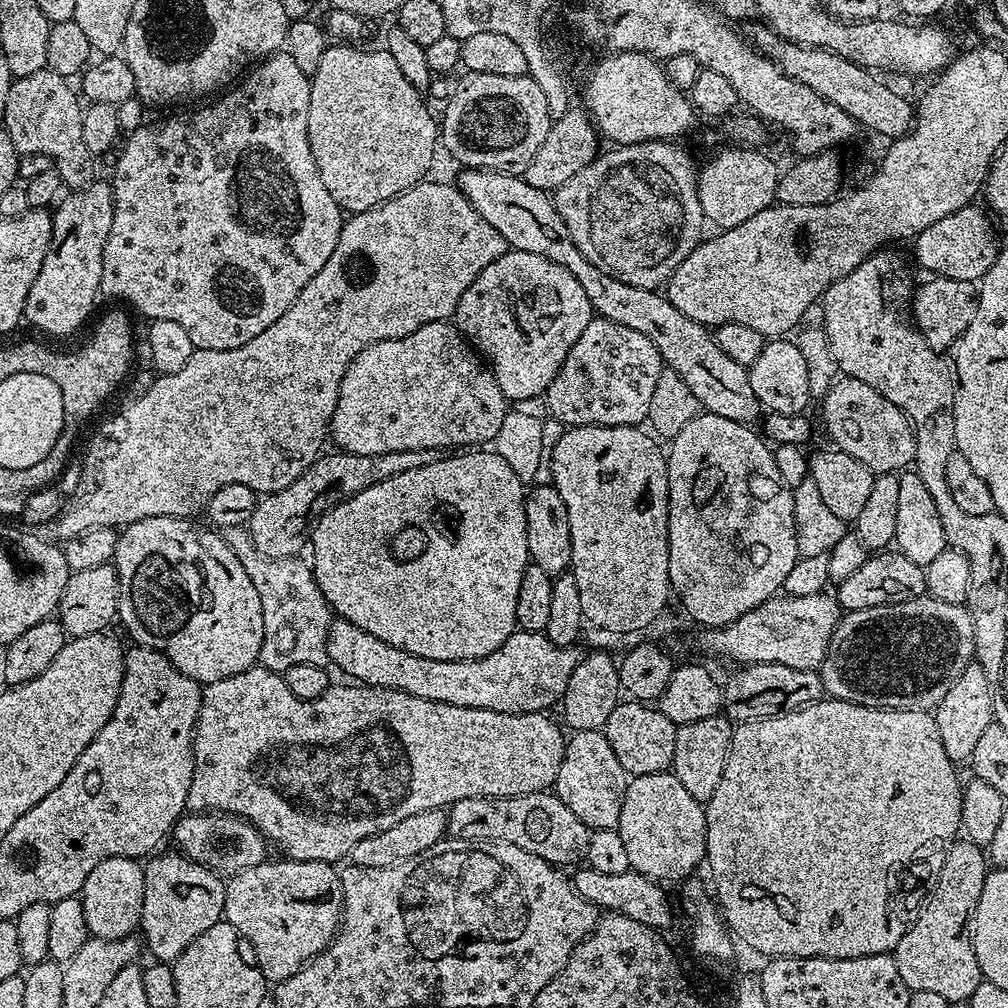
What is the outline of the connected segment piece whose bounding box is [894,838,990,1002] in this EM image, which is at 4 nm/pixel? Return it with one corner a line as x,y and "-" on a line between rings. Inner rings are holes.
960,838
950,846
930,899
894,949
898,974
902,974
902,982
906,982
912,992
930,990
951,1002
969,1001
974,990
978,990
982,977
974,954
970,925
989,871
990,864
981,845

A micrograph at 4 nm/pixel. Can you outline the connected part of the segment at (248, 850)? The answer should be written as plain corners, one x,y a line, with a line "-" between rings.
193,811
176,821
176,827
172,829
170,836
173,841
176,839
175,847
179,851
191,860
197,860
199,864
205,864
217,874
231,874
246,870
250,866
258,866
263,864
269,855
265,836
249,820
235,812

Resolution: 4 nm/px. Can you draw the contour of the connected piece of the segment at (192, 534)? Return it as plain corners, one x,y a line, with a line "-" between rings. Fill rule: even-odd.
159,516
158,518
142,518
138,522
127,525
116,537
116,559
114,567
120,579
120,611
119,623
124,623
124,628
133,636
137,645
152,648
155,652
163,652
182,674
194,678
201,686
213,684
222,678
230,678
234,674
242,674
248,668
253,667
259,661
259,651
262,650
263,640
263,608
259,602
259,594
254,588
250,575
246,574
245,567
238,560
230,545
224,541
223,535
211,527
203,528
202,525
192,525
191,519
183,516

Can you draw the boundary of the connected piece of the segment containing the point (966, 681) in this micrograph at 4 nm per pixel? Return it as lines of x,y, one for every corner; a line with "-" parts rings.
973,662
958,674
958,682
950,686
946,698
934,710
938,734
948,751
948,757
957,766
967,765
974,754
974,745
980,741
986,726
994,722
994,690
986,670
980,663

